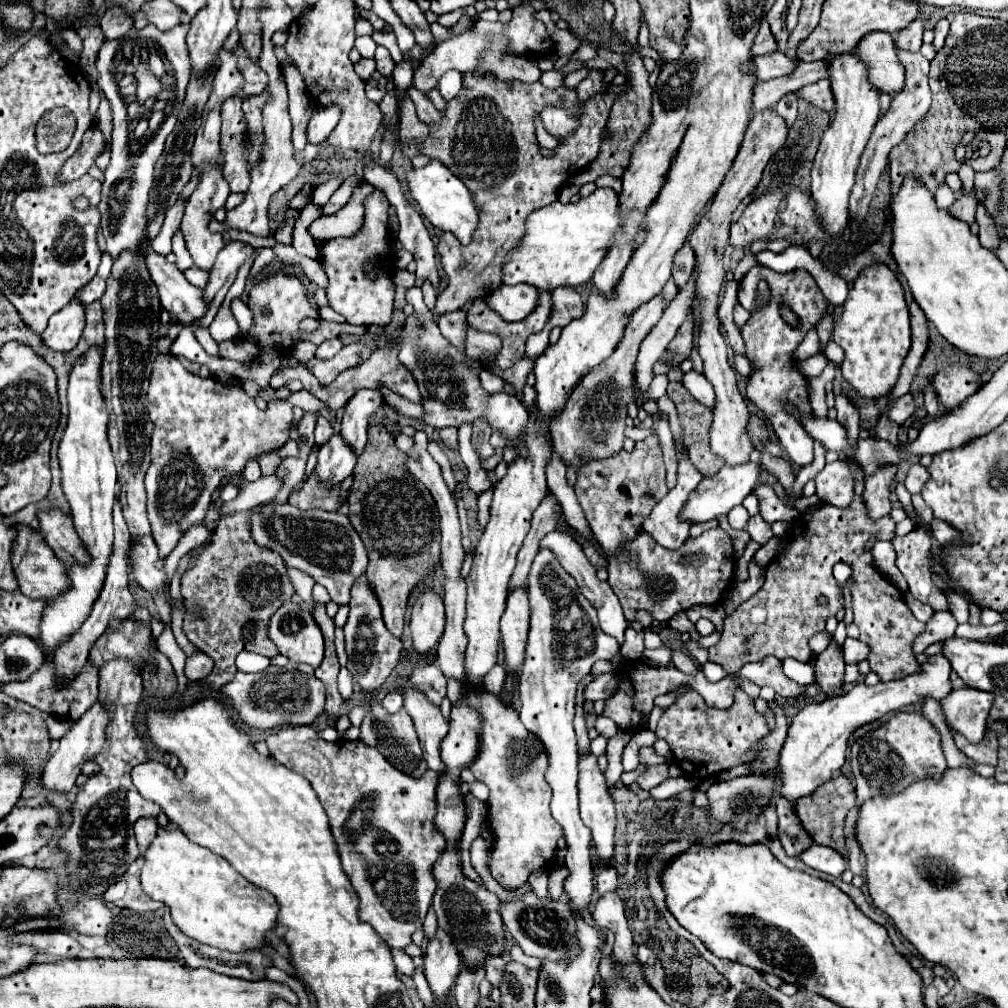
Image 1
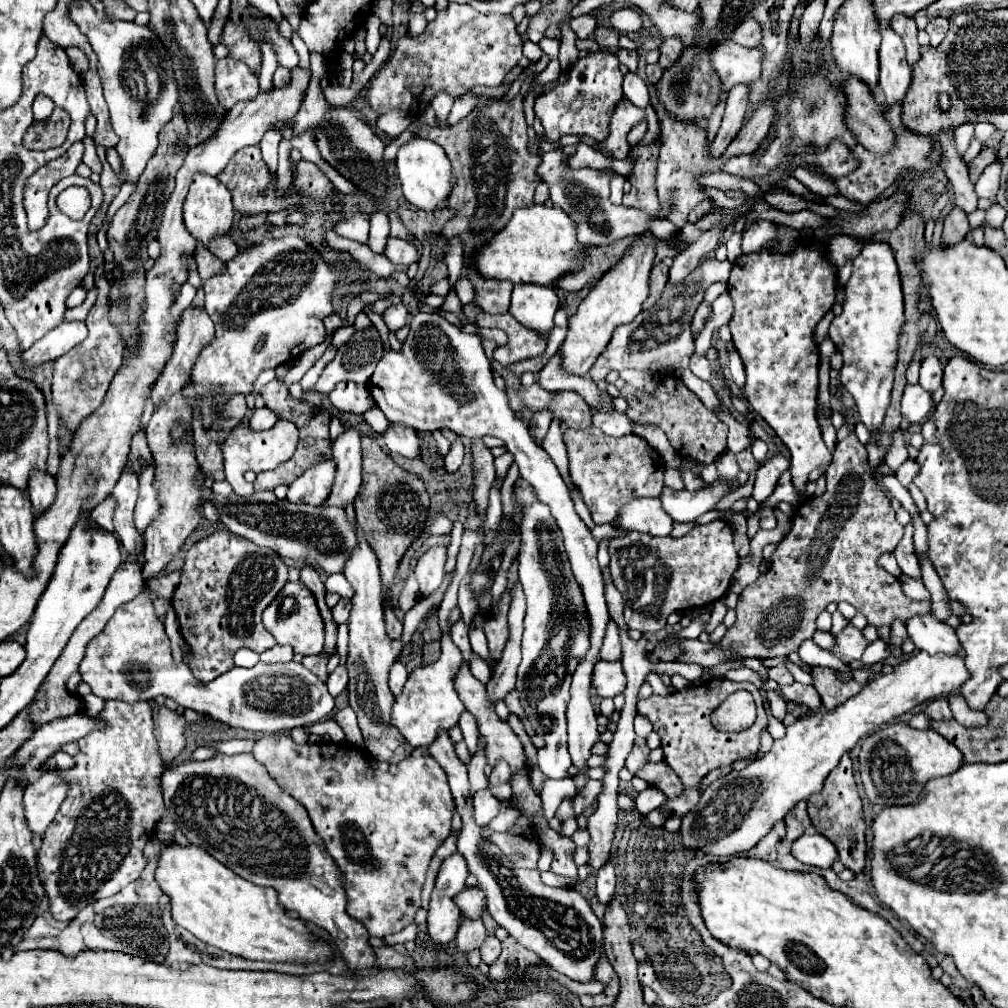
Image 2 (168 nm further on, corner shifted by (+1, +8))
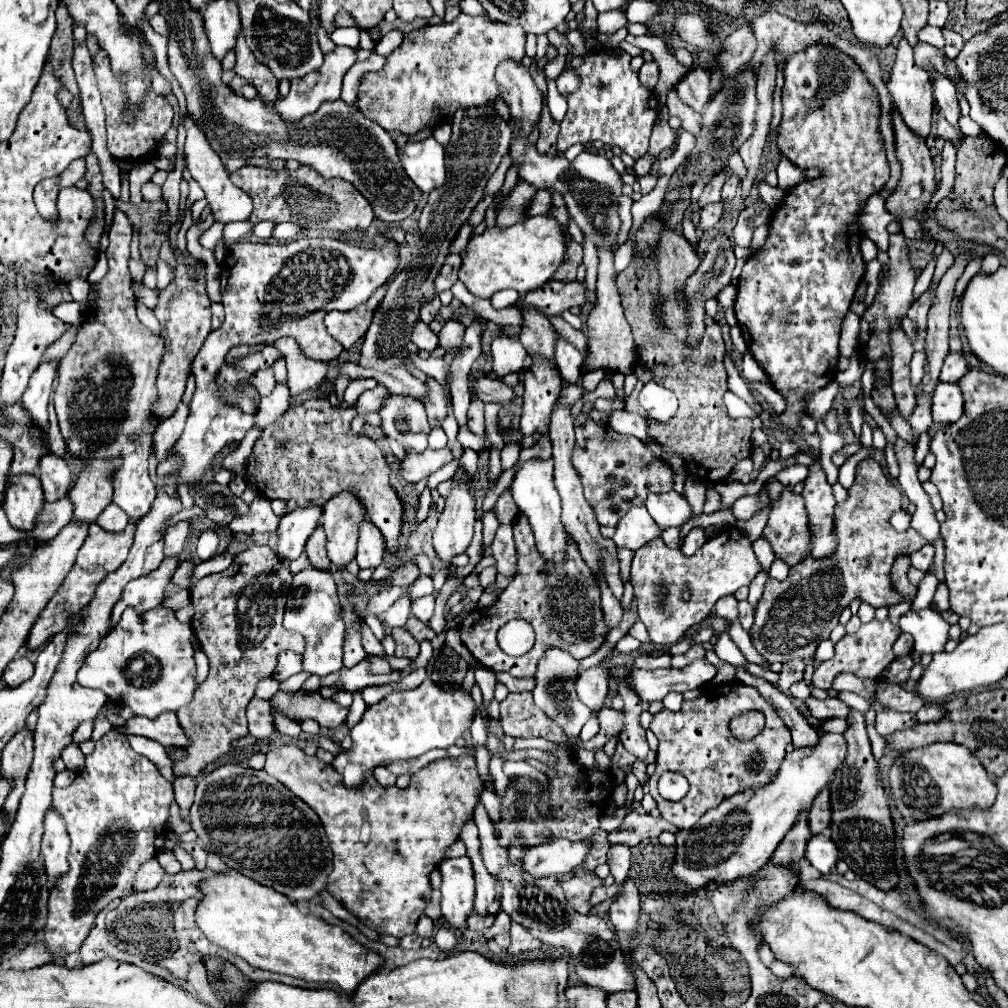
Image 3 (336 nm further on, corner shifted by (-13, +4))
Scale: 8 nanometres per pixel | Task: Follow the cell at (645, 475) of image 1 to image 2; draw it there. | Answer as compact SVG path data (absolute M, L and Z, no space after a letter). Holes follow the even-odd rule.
M598 428L564 432L564 444L568 448L570 476L574 486L580 490L584 504L588 506L596 524L610 524L616 520L620 506L634 498L656 496L664 486L664 462L660 454L640 436L606 436Z

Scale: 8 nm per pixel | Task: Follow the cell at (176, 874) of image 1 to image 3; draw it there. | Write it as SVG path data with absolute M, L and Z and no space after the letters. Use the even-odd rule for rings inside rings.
M228 870L228 872L214 874L210 878L204 878L198 890L202 892L202 898L196 908L198 928L206 934L210 942L218 944L220 948L226 948L232 954L242 956L248 964L256 968L304 978L308 982L334 982L342 990L352 994L354 988L382 964L382 958L378 954L354 942L340 926L326 924L322 918L312 916L312 914L302 914L296 908L296 904L290 902L284 894L268 886L256 884L254 880L248 880L236 870Z

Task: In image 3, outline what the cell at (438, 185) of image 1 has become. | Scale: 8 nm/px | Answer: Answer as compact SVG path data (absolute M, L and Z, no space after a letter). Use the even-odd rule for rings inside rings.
M428 136L420 142L408 142L404 152L400 152L400 160L406 174L422 194L430 194L444 184L446 150L436 142L434 136Z

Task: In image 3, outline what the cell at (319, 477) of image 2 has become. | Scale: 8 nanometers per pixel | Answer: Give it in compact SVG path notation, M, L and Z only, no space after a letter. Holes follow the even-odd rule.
M318 504L296 508L290 514L284 514L278 526L278 556L286 560L298 558L304 552L306 540L320 524L322 514L324 510Z

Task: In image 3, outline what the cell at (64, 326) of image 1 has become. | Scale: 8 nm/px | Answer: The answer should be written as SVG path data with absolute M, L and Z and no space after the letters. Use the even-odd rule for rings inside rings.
M50 360L40 364L34 374L30 376L28 388L22 396L22 404L24 408L28 408L28 416L32 416L32 420L36 420L36 428L46 428L48 424L48 396L50 396L50 388L52 388L52 380L58 372L58 360Z

